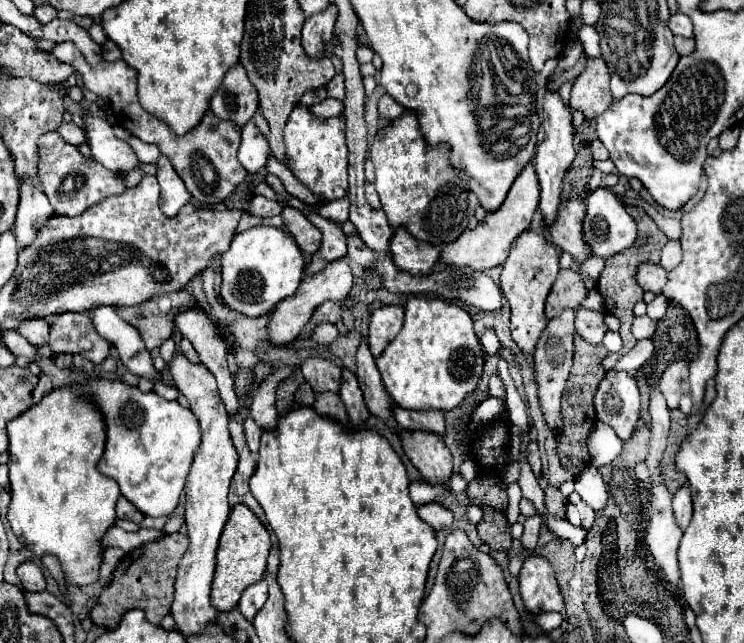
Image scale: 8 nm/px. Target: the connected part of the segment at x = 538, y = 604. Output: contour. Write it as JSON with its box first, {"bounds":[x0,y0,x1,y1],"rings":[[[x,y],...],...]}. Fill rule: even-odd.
{"bounds":[520,556,564,614],"rings":[[[528,556],[520,570],[520,594],[526,608],[534,614],[560,612],[564,614],[564,600],[550,562],[544,556]]]}

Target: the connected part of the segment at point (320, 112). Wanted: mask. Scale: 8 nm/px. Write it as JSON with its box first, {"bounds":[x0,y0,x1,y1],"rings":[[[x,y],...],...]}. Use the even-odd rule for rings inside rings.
{"bounds":[308,98,344,120],"rings":[[[326,98],[326,100],[322,100],[322,102],[314,104],[314,106],[308,106],[308,110],[310,110],[312,116],[324,120],[324,118],[340,116],[344,112],[344,104],[338,102],[338,100],[334,100],[334,98]]]}

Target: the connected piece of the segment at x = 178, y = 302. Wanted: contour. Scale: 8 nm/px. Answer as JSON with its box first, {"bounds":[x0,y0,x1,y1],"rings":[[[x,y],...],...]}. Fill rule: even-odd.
{"bounds":[116,290,196,350],"rings":[[[180,290],[156,294],[136,308],[116,308],[116,312],[140,332],[146,348],[152,350],[174,334],[174,314],[188,306],[196,306],[196,300]]]}

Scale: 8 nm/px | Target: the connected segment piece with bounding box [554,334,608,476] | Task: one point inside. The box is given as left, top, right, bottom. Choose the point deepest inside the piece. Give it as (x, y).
(578, 414)

